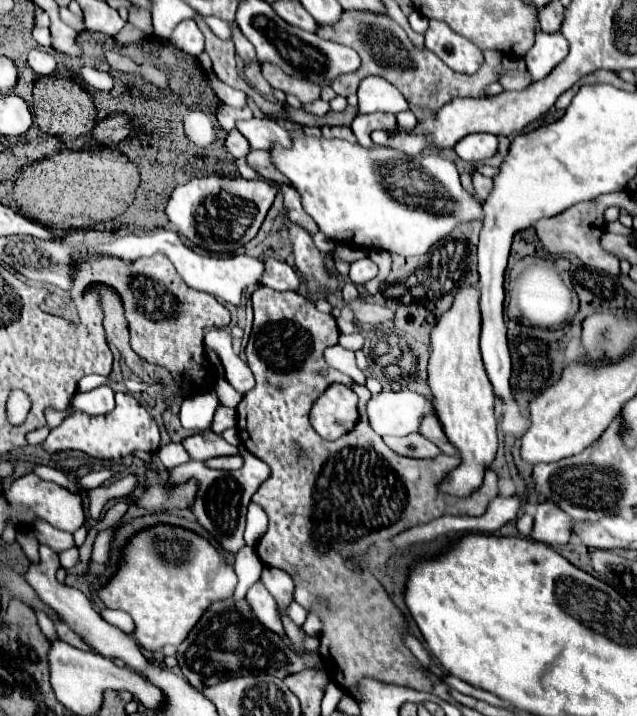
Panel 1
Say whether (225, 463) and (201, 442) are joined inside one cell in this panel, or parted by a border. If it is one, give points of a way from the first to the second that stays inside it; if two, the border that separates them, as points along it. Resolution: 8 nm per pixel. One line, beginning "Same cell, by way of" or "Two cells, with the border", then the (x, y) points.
Two cells, with the border (205, 462), (208, 459), (213, 459), (214, 457), (234, 456), (239, 454)

